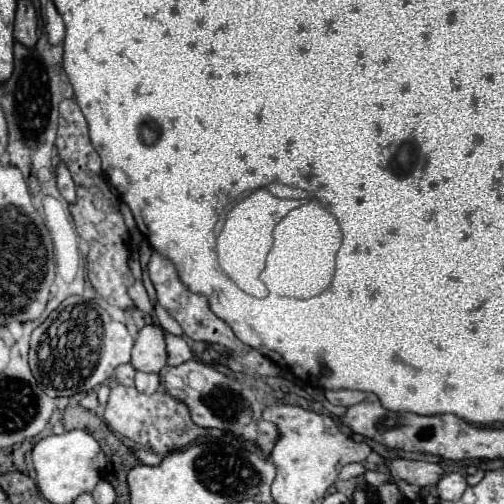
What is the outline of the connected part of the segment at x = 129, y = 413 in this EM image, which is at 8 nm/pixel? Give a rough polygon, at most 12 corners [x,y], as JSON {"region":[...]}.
{"region":[[122,384],[104,420],[160,456],[200,436],[224,436],[190,418],[182,400]]}

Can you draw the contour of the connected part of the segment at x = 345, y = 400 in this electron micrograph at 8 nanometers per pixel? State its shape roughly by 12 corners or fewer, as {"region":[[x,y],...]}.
{"region":[[326,390],[330,404],[354,406],[366,398],[360,390]]}

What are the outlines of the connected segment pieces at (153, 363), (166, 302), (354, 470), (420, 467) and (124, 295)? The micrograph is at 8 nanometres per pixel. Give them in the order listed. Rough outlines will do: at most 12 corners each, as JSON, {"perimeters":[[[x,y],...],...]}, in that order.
{"perimeters":[[[146,324],[132,348],[132,366],[166,366],[166,332]],[[154,252],[148,274],[158,304],[192,340],[236,354],[248,346]],[[360,462],[344,466],[340,480],[352,480],[366,474]],[[408,458],[390,460],[390,476],[416,486],[440,480],[440,464]],[[60,104],[56,148],[76,182],[70,206],[90,244],[88,278],[118,308],[132,306],[128,228],[88,122]]]}

